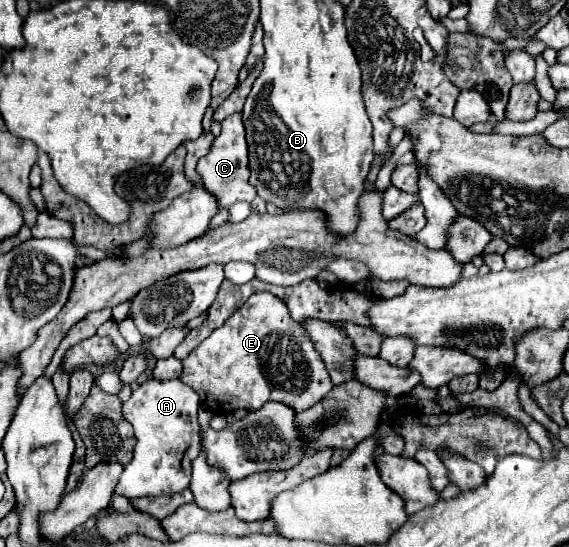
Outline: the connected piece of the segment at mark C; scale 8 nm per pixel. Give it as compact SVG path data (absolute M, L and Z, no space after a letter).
M234 113L222 121L222 133L214 139L208 155L198 161L196 171L202 177L202 185L206 187L206 191L212 191L212 195L216 195L220 209L222 207L228 209L232 203L238 203L238 201L250 203L256 197L256 187L248 183L248 175L250 175L248 145L246 145L246 133L244 133L240 113Z

